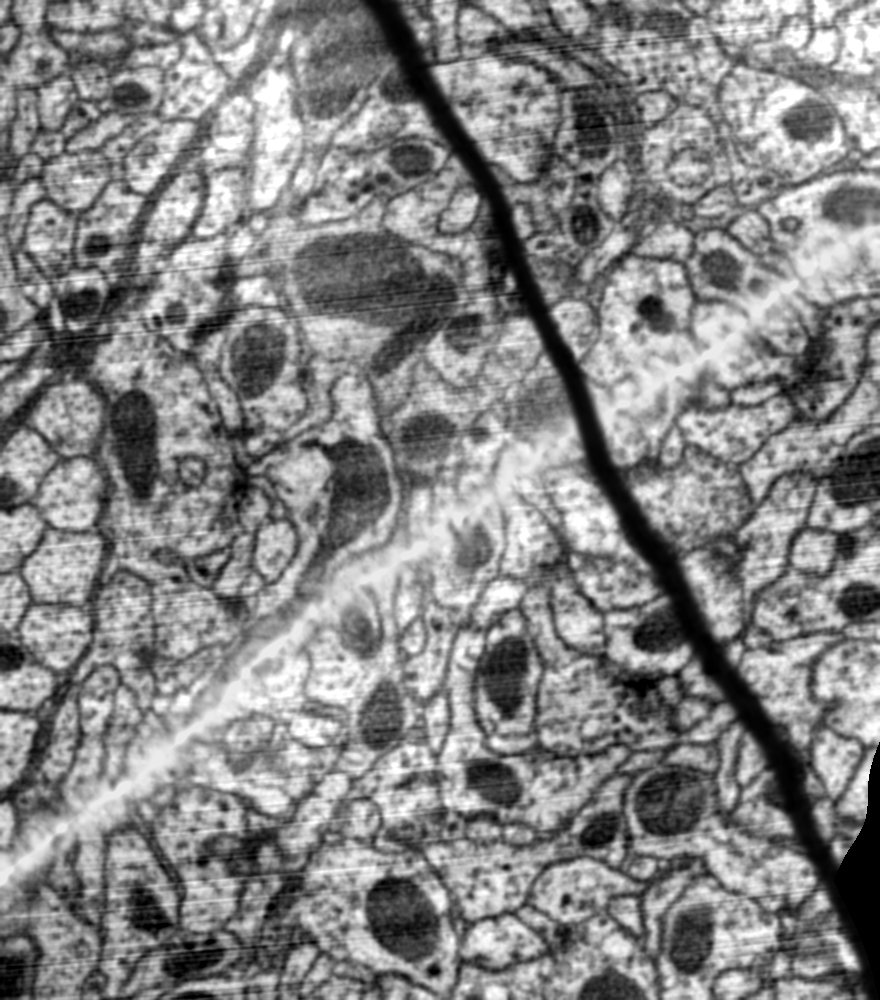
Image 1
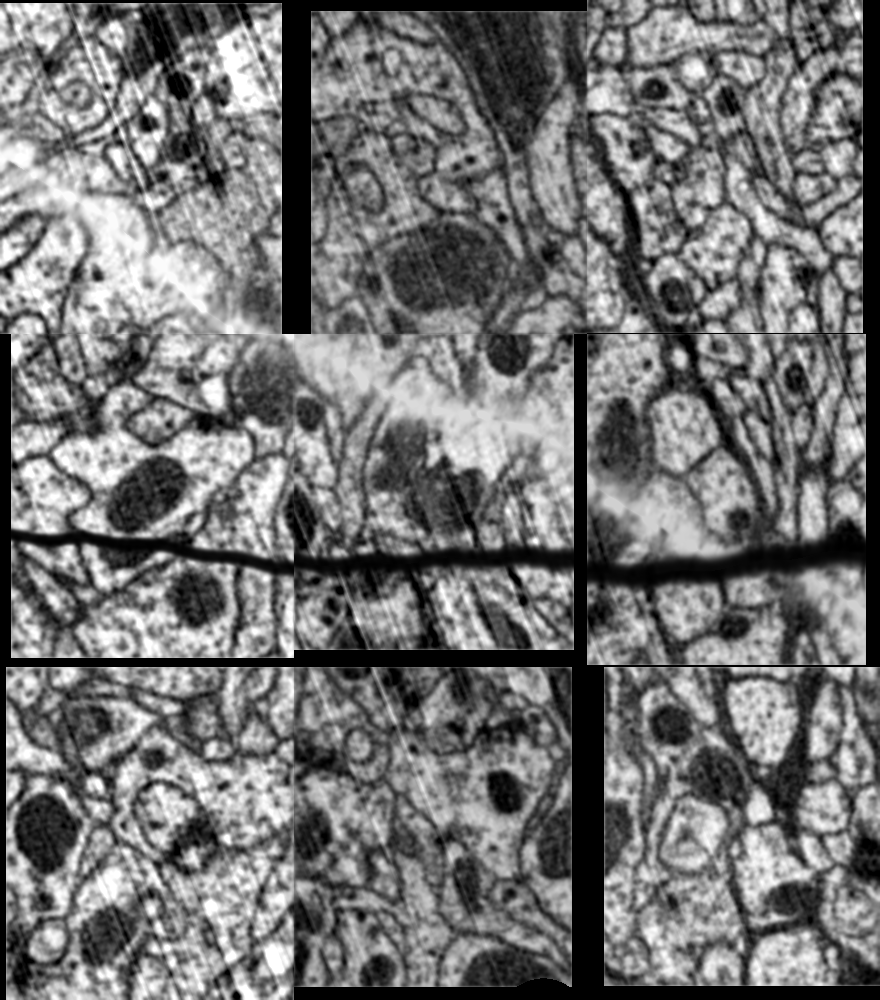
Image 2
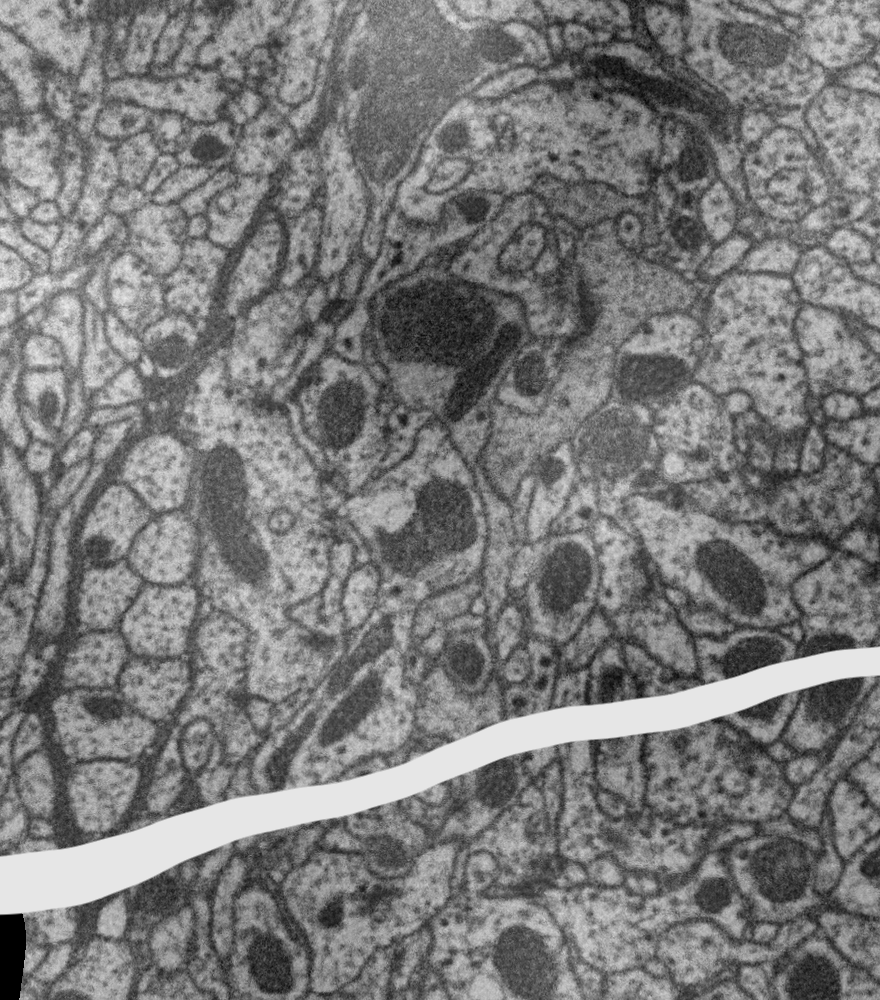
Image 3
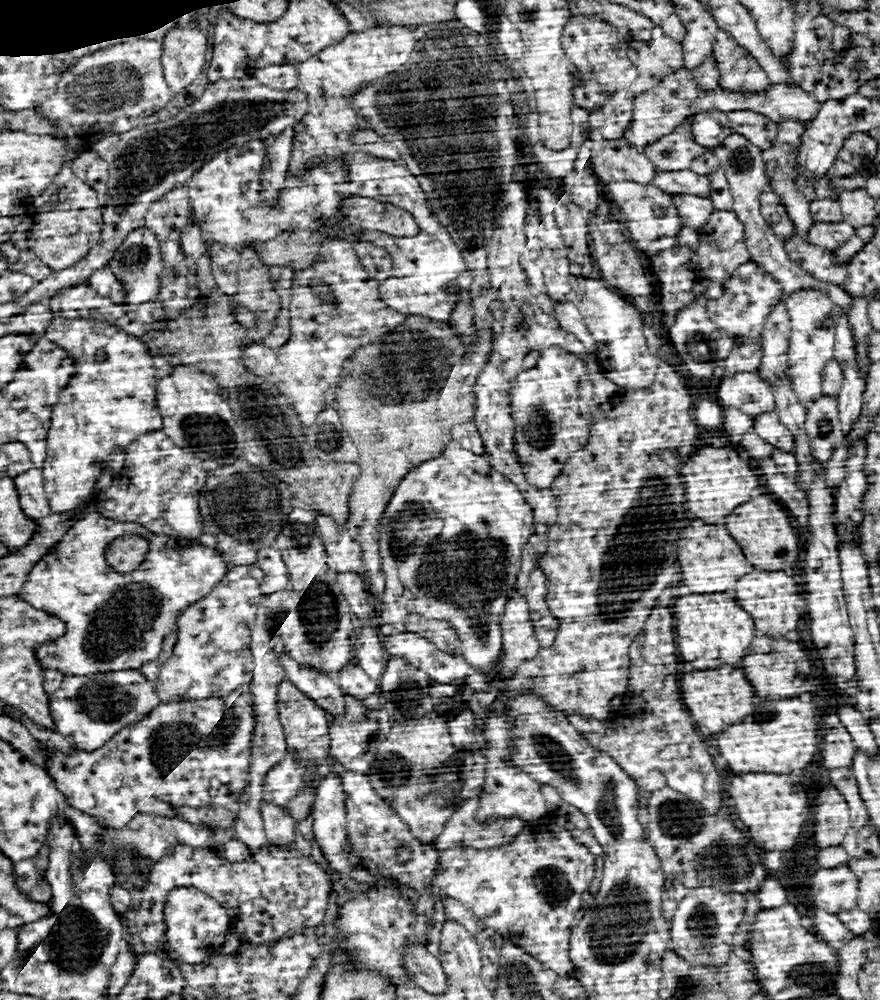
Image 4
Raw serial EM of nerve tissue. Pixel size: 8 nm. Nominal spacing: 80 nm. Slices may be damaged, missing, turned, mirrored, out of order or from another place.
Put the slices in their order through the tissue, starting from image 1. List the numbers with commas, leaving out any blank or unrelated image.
1, 3, 2, 4

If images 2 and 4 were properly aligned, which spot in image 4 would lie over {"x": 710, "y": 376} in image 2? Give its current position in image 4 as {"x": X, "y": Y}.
{"x": 744, "y": 426}

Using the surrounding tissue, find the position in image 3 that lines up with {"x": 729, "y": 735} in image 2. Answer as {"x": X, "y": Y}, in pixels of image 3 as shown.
{"x": 138, "y": 812}

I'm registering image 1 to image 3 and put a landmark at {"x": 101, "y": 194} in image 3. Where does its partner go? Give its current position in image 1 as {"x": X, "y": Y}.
{"x": 20, "y": 141}

